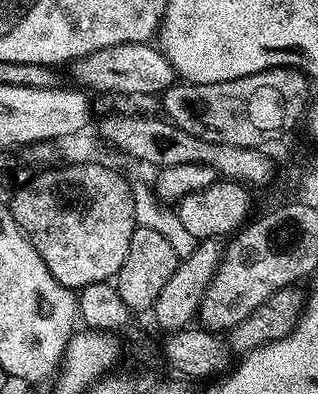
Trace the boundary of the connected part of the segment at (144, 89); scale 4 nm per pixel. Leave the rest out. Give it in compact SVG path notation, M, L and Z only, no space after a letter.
M146 42L117 44L101 48L76 58L70 63L71 78L76 87L84 91L100 90L103 94L155 94L174 86L177 81L175 69L169 64L158 45Z

